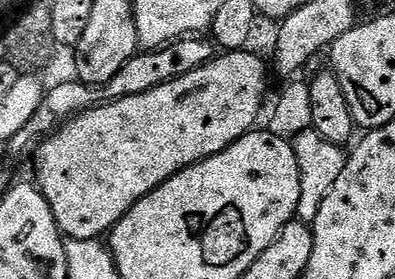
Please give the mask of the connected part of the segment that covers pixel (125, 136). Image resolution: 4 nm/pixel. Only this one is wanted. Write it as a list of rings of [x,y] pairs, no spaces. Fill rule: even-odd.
[[[245,49],[221,54],[174,81],[166,81],[166,85],[158,85],[158,89],[150,89],[150,93],[122,97],[116,103],[85,111],[57,127],[43,140],[34,151],[34,182],[52,207],[61,236],[68,239],[100,239],[107,236],[113,225],[139,199],[158,189],[158,185],[199,159],[222,153],[222,149],[234,145],[234,141],[253,130],[257,126],[260,106],[264,103],[270,67],[250,52]]]

